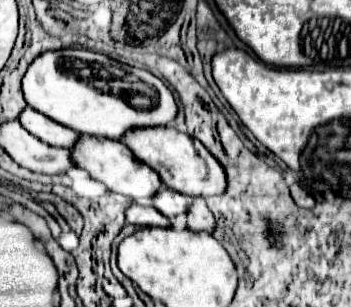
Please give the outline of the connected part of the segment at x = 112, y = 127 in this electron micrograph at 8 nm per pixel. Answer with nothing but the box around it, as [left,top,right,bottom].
[22,50,178,142]

